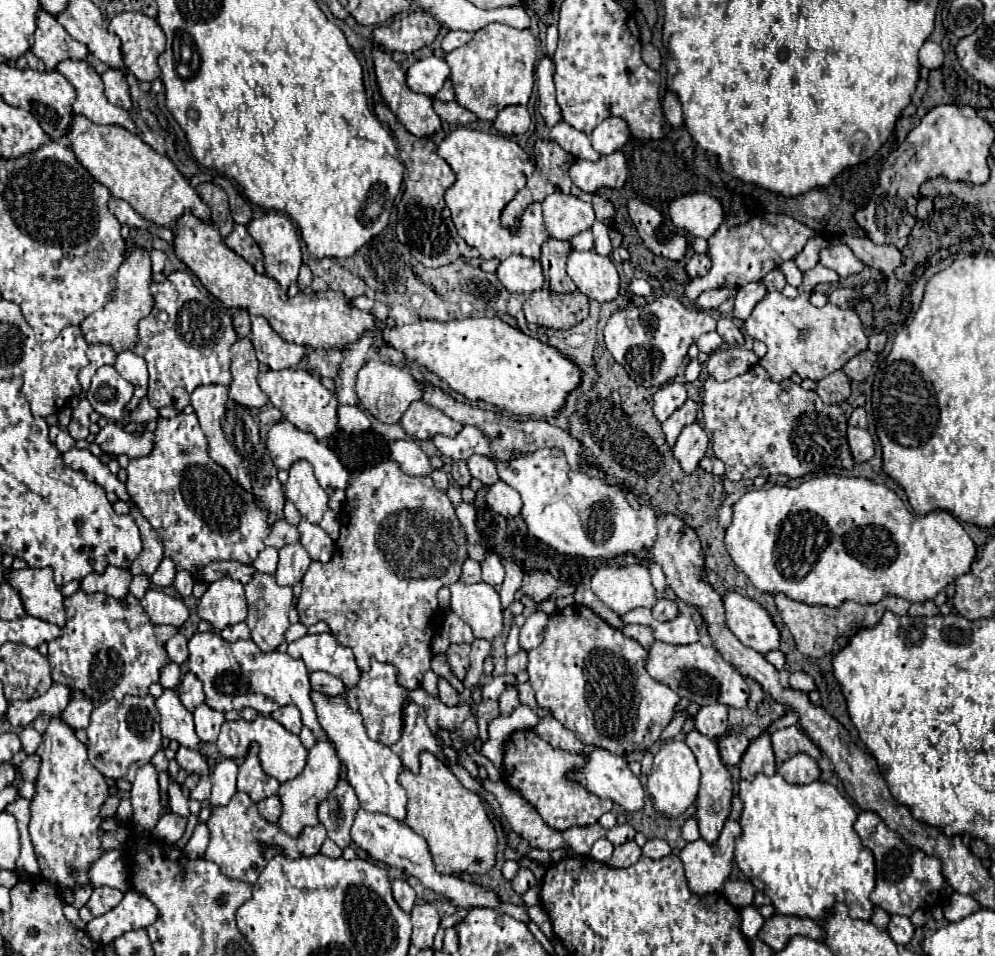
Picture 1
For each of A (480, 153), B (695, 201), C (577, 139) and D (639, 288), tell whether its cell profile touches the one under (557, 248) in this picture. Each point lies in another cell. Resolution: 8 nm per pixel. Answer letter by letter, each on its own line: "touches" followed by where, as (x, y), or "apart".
A: touches (541, 247)
B: apart
C: apart
D: apart

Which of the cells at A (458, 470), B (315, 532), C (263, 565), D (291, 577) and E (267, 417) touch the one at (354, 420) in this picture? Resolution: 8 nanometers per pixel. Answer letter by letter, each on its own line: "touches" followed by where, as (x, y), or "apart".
A: apart
B: apart
C: apart
D: apart
E: apart

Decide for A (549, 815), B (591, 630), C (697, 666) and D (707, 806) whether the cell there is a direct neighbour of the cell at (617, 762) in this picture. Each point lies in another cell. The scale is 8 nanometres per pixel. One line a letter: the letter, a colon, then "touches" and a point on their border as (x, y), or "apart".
A: touches (584, 785)
B: touches (610, 751)
C: apart
D: apart

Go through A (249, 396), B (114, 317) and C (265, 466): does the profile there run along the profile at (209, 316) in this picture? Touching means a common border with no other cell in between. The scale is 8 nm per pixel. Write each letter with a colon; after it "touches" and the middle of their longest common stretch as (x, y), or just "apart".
A: touches (230, 362)
B: touches (145, 316)
C: touches (204, 385)

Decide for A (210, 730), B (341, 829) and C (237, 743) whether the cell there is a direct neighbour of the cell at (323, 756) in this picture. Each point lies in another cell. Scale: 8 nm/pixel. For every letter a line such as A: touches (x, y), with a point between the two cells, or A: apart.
A: apart
B: touches (324, 799)
C: touches (300, 773)

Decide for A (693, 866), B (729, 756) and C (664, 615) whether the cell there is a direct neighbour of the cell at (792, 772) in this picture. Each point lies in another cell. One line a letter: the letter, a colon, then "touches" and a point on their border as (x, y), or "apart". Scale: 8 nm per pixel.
A: apart
B: apart
C: apart

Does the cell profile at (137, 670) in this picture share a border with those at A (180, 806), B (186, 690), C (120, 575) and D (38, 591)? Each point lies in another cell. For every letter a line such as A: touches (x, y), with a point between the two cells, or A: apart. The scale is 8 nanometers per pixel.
A: apart
B: apart
C: touches (103, 593)
D: touches (65, 612)

